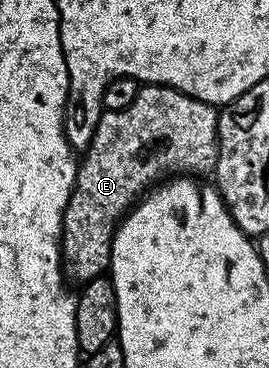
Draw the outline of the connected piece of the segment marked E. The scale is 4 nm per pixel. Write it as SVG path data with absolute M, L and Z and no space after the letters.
M149 83L141 86L134 101L130 101L126 109L104 111L87 151L83 152L79 160L76 183L72 186L72 196L66 205L64 235L60 239L65 276L73 284L83 285L105 274L112 262L112 238L116 236L117 226L137 200L149 188L167 180L173 173L180 177L211 176L216 169L219 148L217 108L173 87Z

